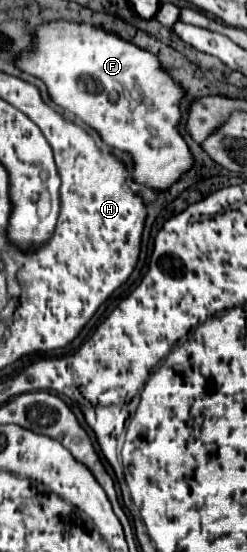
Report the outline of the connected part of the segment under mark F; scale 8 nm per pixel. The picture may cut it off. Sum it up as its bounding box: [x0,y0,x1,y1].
[19,20,191,190]

